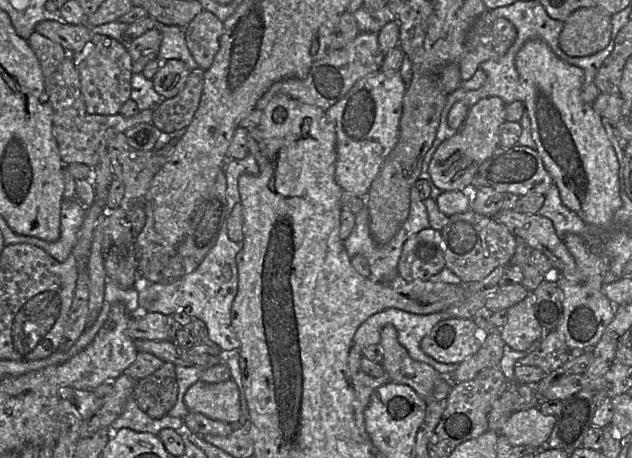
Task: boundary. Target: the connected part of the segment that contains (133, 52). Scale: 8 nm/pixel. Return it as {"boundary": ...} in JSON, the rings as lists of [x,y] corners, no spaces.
{"boundary":[[[153,28],[127,44],[132,73],[141,73],[150,61],[158,59],[161,41],[161,32],[157,28]]]}

